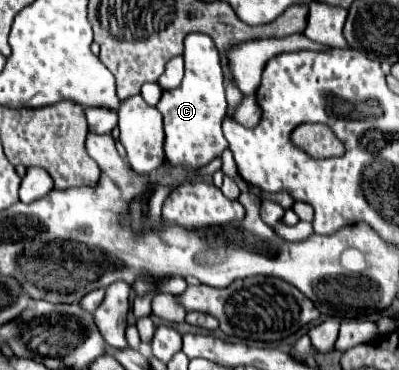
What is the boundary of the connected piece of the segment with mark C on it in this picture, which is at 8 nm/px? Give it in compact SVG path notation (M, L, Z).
M190 34L184 40L186 74L176 90L166 90L158 102L164 116L164 154L174 166L200 170L218 158L228 142L222 134L222 120L226 118L226 96L220 68L220 56L214 42L206 34Z

